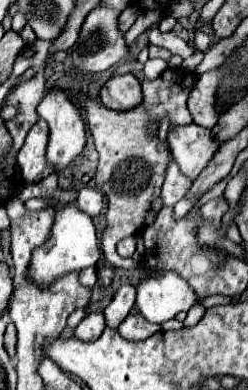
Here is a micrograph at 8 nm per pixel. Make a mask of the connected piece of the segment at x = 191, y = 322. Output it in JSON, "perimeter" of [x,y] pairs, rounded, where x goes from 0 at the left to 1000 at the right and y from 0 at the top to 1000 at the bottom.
{"perimeter":[[[806,779],[782,782],[758,800],[738,826],[746,838],[770,838],[794,831],[827,805],[831,790]]]}

